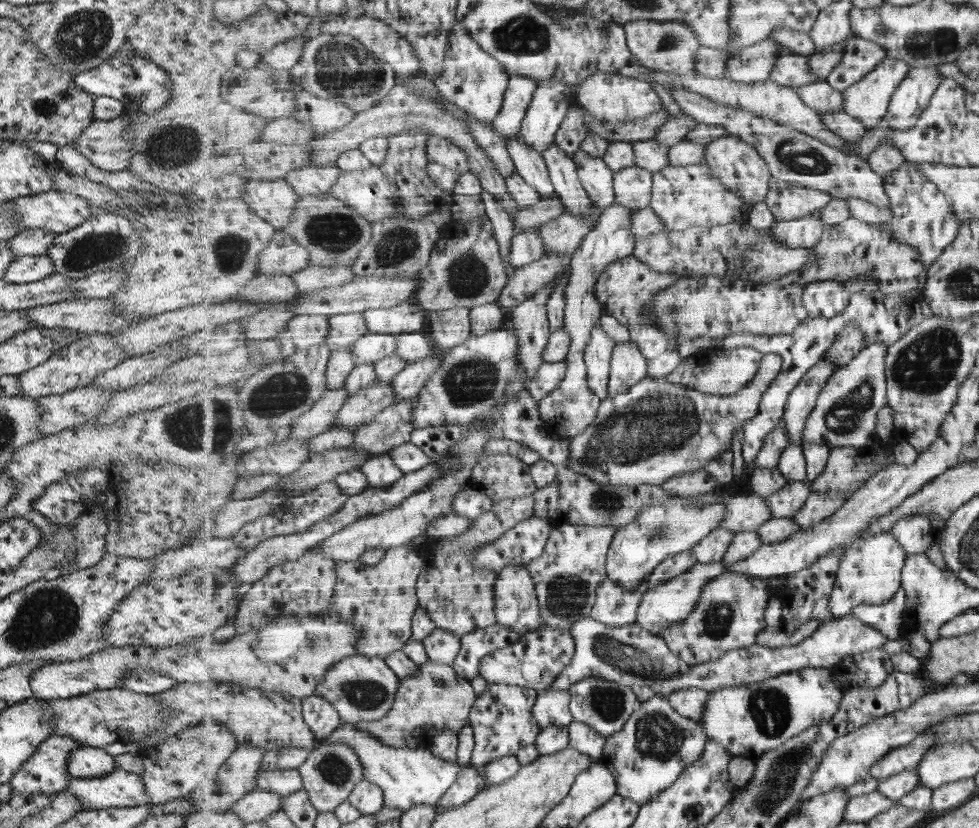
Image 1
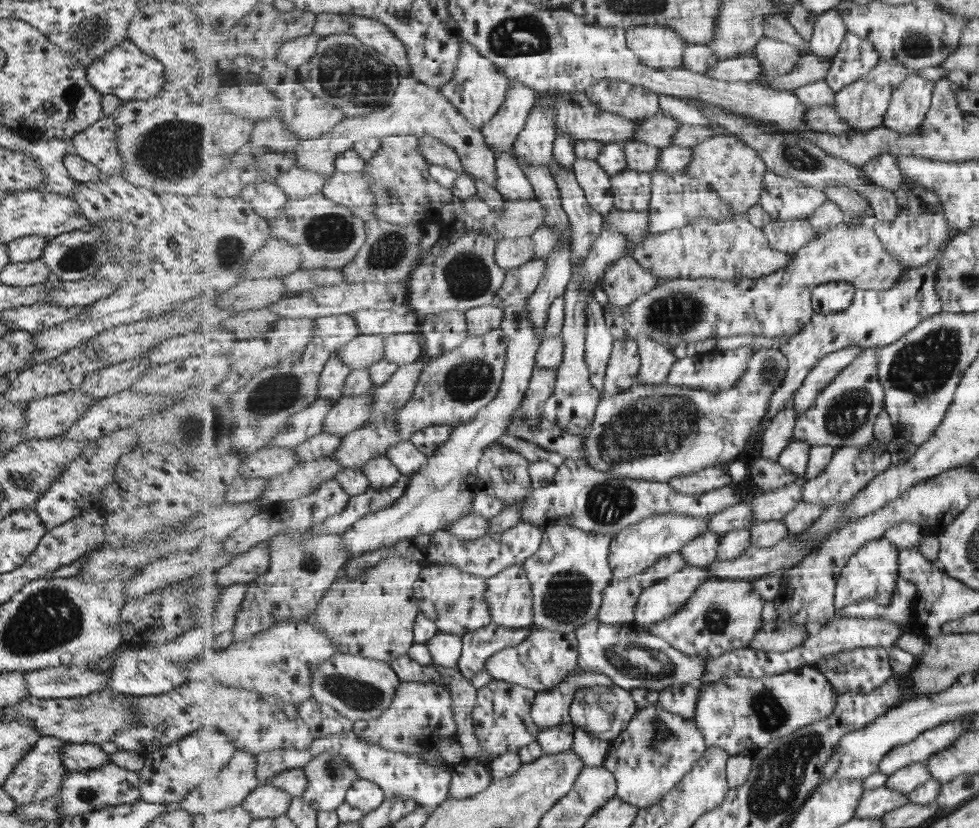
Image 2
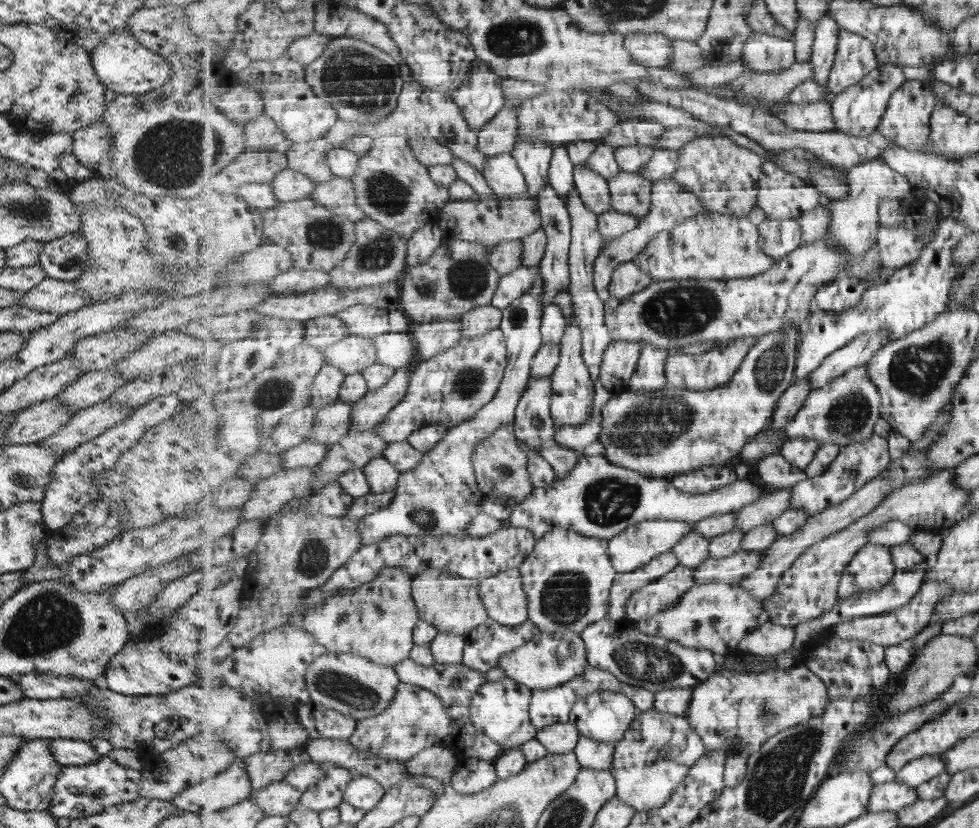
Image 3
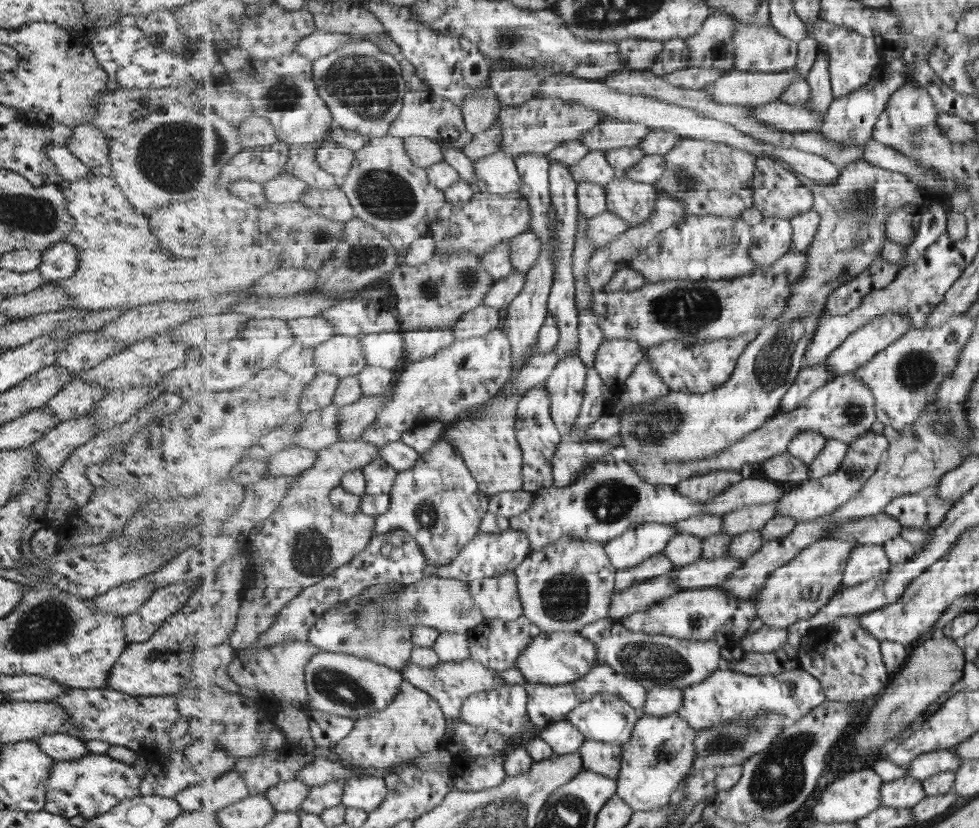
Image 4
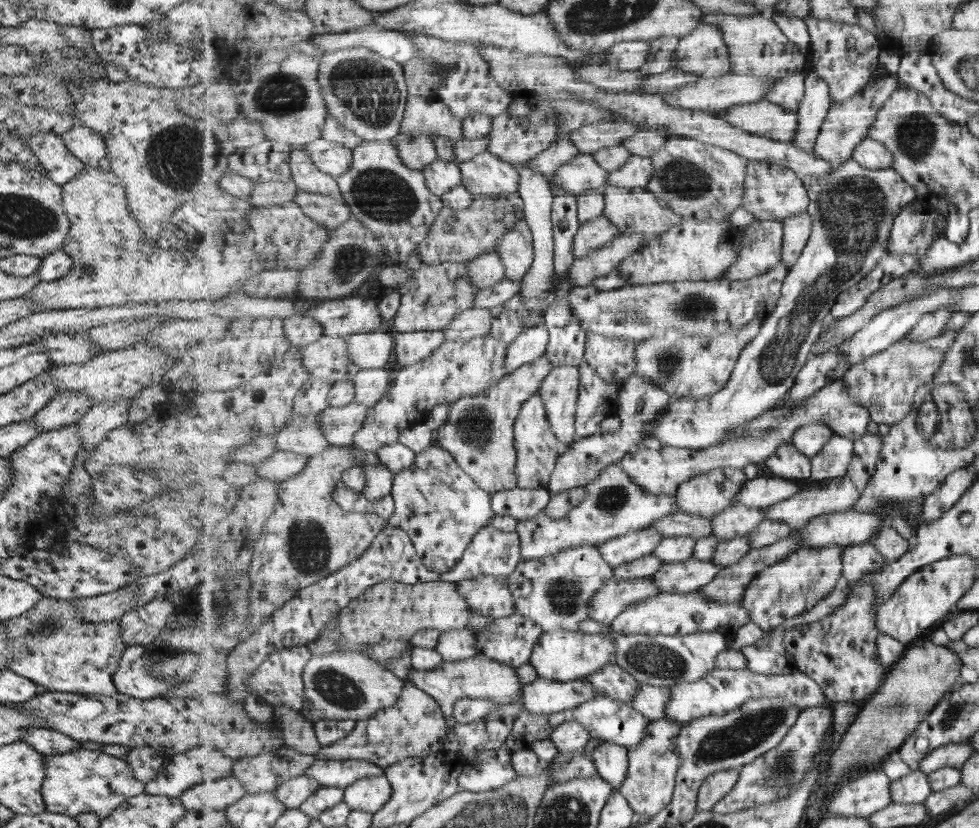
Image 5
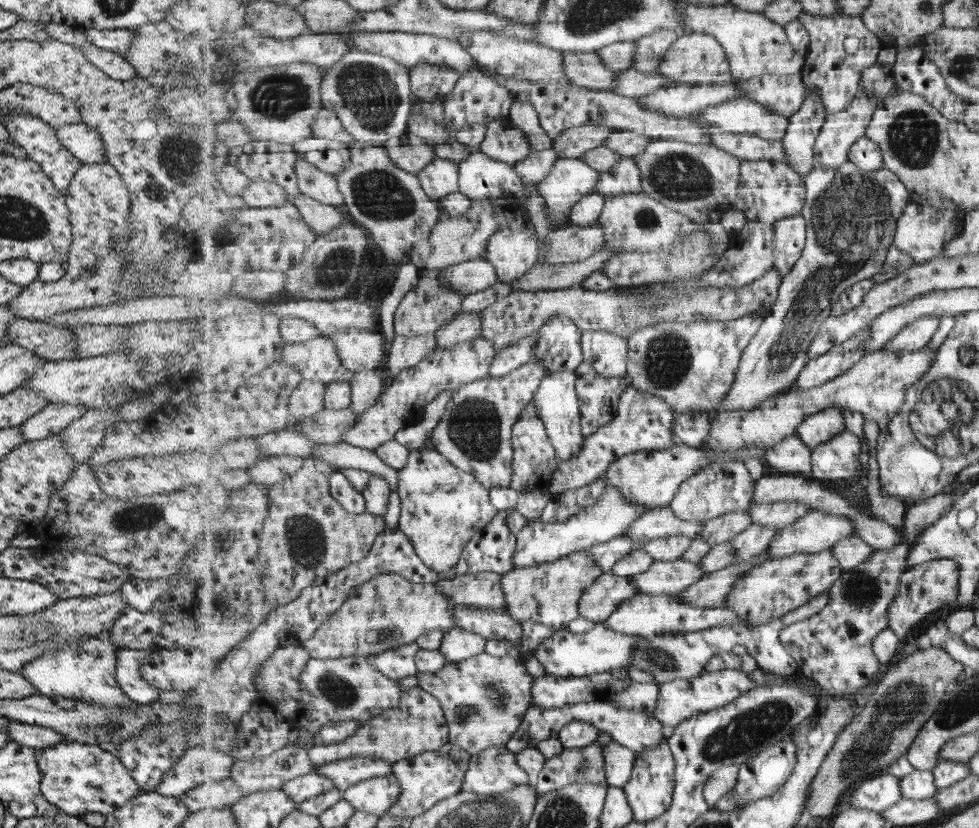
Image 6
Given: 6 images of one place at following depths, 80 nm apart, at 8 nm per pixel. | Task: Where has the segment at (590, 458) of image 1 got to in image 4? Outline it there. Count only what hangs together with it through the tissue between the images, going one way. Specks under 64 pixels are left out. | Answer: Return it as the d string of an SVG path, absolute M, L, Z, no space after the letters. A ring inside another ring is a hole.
M865 160L848 164L842 169L838 183L831 184L831 186L817 184L804 174L801 174L801 180L813 192L813 211L820 214L822 221L812 245L807 250L809 258L806 274L798 282L794 282L792 297L784 313L778 320L774 320L774 324L763 329L758 334L758 338L746 347L730 380L721 388L705 394L670 390L665 396L631 408L626 407L625 402L619 397L613 410L613 414L620 418L621 425L619 437L615 443L626 449L628 462L629 457L632 460L640 460L642 454L659 454L664 456L666 462L703 460L727 450L775 417L782 405L783 397L793 386L800 370L805 367L807 347L815 338L820 318L827 314L828 296L837 290L837 287L869 269L875 260L879 260L881 250L888 239L887 221L890 214L906 206L918 208L925 203L927 195L906 174L871 164Z

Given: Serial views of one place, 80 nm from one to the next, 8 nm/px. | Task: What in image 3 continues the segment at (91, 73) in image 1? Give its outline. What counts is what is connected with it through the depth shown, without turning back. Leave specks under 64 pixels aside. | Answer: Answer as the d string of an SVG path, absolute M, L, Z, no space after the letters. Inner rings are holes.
M128 28L106 34L91 52L90 59L97 81L104 89L113 91L117 96L139 95L155 91L160 87L167 88L167 81L173 73L171 65L163 57L139 45Z

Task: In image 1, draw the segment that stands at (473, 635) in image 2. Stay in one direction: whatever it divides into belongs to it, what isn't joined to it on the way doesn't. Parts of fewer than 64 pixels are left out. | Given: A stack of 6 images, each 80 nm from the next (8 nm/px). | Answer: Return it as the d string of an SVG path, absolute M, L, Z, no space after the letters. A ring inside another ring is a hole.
M499 623L463 635L462 649L455 659L453 668L463 679L470 680L480 676L484 656L515 644L521 637L516 630Z

